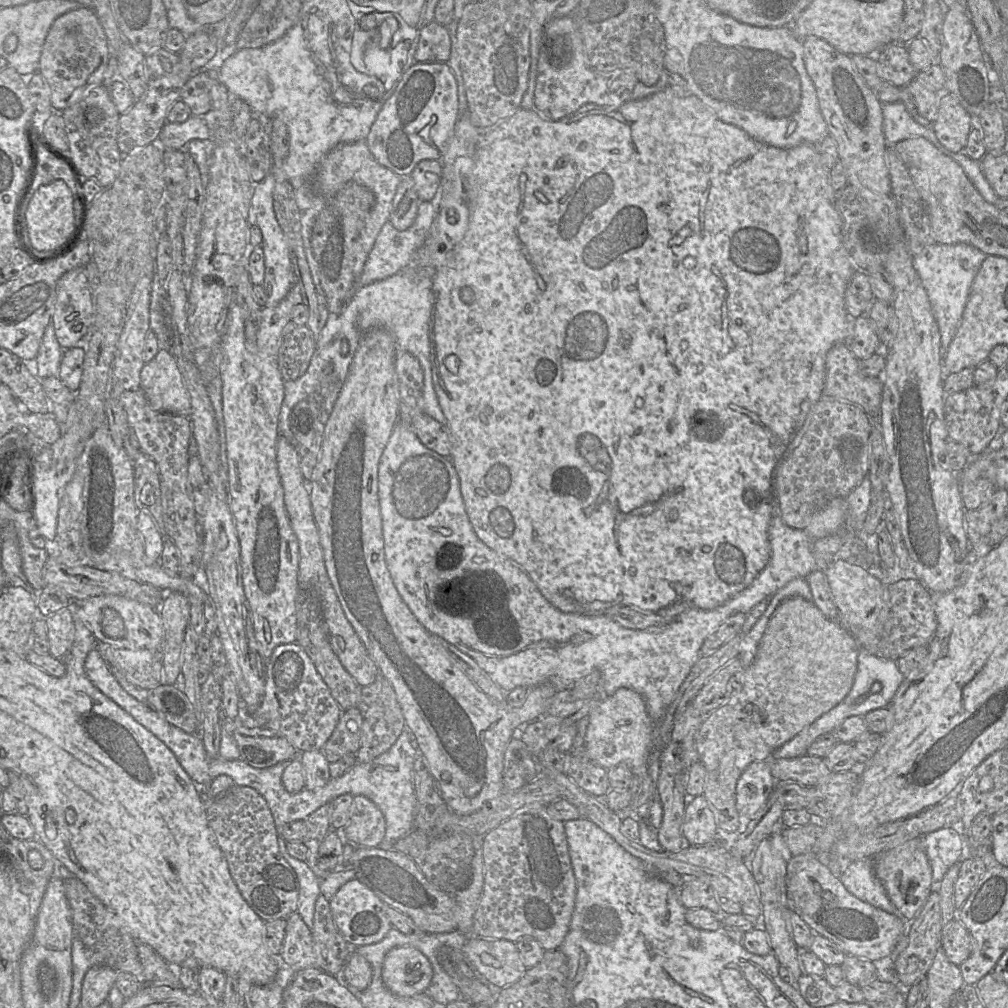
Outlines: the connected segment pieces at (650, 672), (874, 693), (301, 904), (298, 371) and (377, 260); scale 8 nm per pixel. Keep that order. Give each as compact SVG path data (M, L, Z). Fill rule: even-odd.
M398 423L393 427L386 446L379 459L378 466L378 491L380 500L380 511L382 517L382 530L386 561L389 567L393 582L412 614L419 623L433 636L438 636L448 643L454 645L459 650L469 655L484 671L486 671L496 685L504 692L508 693L519 686L533 688L541 684L549 683L557 691L571 689L571 686L580 678L588 675L594 670L601 673L598 683L598 695L606 698L613 695L619 688L630 688L638 692L646 702L648 715L658 727L663 720L667 708L674 700L679 688L689 675L692 667L701 656L701 647L709 637L727 618L738 613L749 613L754 606L763 600L769 599L778 589L782 588L789 581L798 577L807 577L812 571L818 569L815 556L812 552L814 540L803 529L795 529L784 523L781 517L780 507L775 499L771 510L768 536L770 542L770 558L763 570L756 576L753 582L739 594L725 602L724 604L710 610L699 609L690 606L689 609L678 615L673 621L662 628L649 628L648 630L636 630L623 627L606 615L584 615L578 613L563 612L548 601L537 588L525 571L510 559L496 553L484 544L475 534L462 498L460 483L453 462L450 458L443 457L435 451L427 448L419 440L415 432L403 423Z
M860 647L857 671L847 696L832 709L803 728L792 739L777 748L773 752L771 759L795 758L808 755L807 750L816 738L822 734L832 732L845 719L855 715L864 716L872 710L889 706L903 681L904 676L898 668L897 661L880 658L870 653L867 649Z
M278 836L279 850L290 866L294 869L299 881L298 912L306 925L312 930L314 923L315 904L320 891L320 880L308 866L306 861L292 857L287 848L286 840Z
M289 321L283 328L277 354L278 368L283 381L296 380L307 370L315 348L315 338L307 325L297 326Z
M433 201L420 202L414 223L405 231L398 231L388 220L379 232L365 261L360 284L365 286L384 280L410 266L415 253L423 246L435 218L436 207Z

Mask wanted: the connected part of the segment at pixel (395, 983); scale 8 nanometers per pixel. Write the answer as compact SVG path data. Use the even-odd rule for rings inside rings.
M394 947L385 955L382 980L396 995L410 997L425 992L432 975L430 961L415 947Z

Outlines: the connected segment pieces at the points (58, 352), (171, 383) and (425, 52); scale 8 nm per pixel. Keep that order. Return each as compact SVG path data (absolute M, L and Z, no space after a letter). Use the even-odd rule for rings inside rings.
M50 323L43 334L40 347L35 358L39 373L37 377L42 380L47 377L58 376L64 350L59 345L55 330Z
M160 348L150 362L144 363L140 385L153 410L189 417L190 397L176 359L168 350Z
M431 21L420 31L415 62L447 63L451 54L451 39L447 26Z

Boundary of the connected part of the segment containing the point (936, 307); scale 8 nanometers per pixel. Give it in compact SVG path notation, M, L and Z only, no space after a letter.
M935 243L913 257L913 267L926 291L939 329L941 362L962 320L973 280L986 257L980 250L965 243Z

